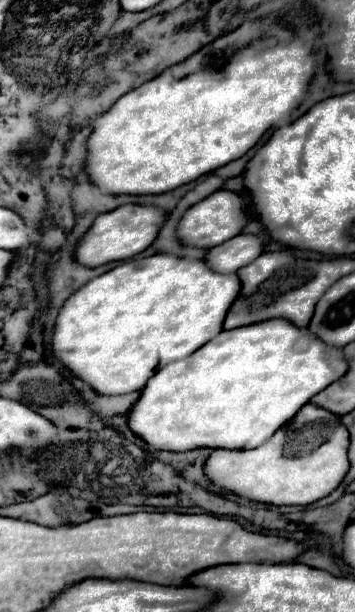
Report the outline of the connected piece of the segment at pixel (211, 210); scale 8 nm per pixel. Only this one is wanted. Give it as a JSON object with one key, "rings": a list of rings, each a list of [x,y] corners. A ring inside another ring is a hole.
{"rings":[[[217,190],[215,194],[211,194],[209,198],[201,200],[199,204],[191,206],[179,226],[177,226],[177,240],[183,246],[197,246],[197,248],[213,248],[217,244],[223,244],[225,240],[237,236],[243,226],[247,224],[249,214],[247,214],[247,202],[245,198],[241,198],[235,192],[227,192],[227,190]]]}

